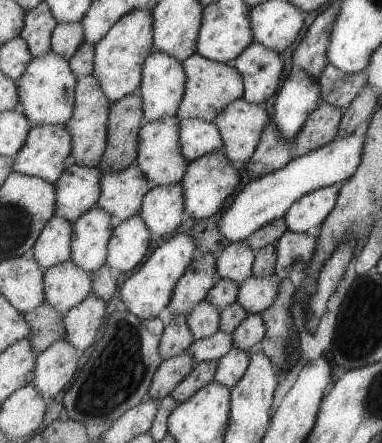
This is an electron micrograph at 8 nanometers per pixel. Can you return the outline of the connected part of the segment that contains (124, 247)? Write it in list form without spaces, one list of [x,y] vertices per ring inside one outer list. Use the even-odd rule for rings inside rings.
[[[141,214],[115,226],[112,241],[109,241],[107,265],[116,274],[133,271],[145,261],[151,240],[151,231]]]

